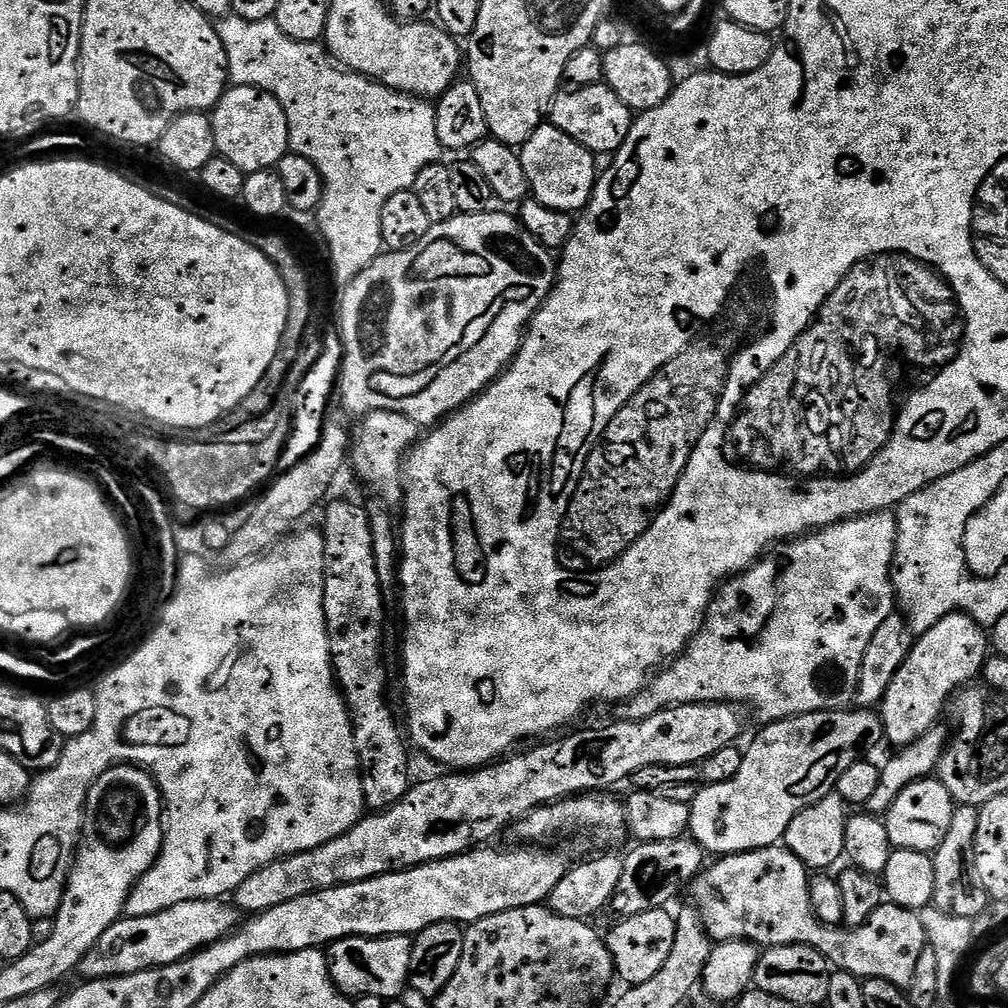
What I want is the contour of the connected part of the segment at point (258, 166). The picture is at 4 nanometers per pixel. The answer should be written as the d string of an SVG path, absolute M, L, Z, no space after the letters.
M250 84L229 87L210 113L214 142L224 156L245 174L275 169L276 163L289 152L288 123L280 103L260 88Z

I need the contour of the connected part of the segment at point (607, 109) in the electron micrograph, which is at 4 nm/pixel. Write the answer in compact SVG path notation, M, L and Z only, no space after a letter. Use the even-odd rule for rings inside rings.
M606 82L581 88L569 87L561 91L552 102L550 123L562 134L570 134L574 142L586 146L593 154L616 151L626 142L632 129L634 113L631 108L614 94L614 90ZM568 91L568 92L567 92Z

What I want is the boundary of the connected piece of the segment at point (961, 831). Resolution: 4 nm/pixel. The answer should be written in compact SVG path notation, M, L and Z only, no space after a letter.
M961 804L956 807L950 818L950 830L946 830L946 838L937 846L932 856L934 866L934 907L946 914L954 914L954 918L966 918L972 921L990 903L990 897L978 878L976 869L976 839L978 838L979 807L974 804Z

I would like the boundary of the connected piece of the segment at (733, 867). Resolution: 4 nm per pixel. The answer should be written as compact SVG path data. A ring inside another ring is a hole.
M775 846L770 848L755 849L753 852L738 853L736 855L722 856L715 861L717 864L707 869L703 874L696 877L690 885L690 896L694 901L695 907L700 913L700 917L704 919L704 923L708 929L708 935L712 937L713 941L723 942L726 940L749 940L752 944L759 946L761 949L767 950L769 948L781 948L782 946L790 946L791 944L805 944L811 948L816 948L825 958L828 959L829 965L833 969L849 972L855 976L860 977L861 981L869 980L870 978L882 978L886 982L894 982L894 986L908 989L912 984L914 978L914 970L918 970L918 958L922 958L922 950L928 947L928 939L926 938L926 930L922 926L919 915L911 908L903 908L891 902L885 902L880 905L878 910L874 910L874 914L870 914L870 918L862 926L857 928L849 928L847 926L837 926L835 924L824 924L814 914L812 903L810 902L810 890L808 889L810 883L810 870L806 867L800 859L798 859L789 848L783 846Z

